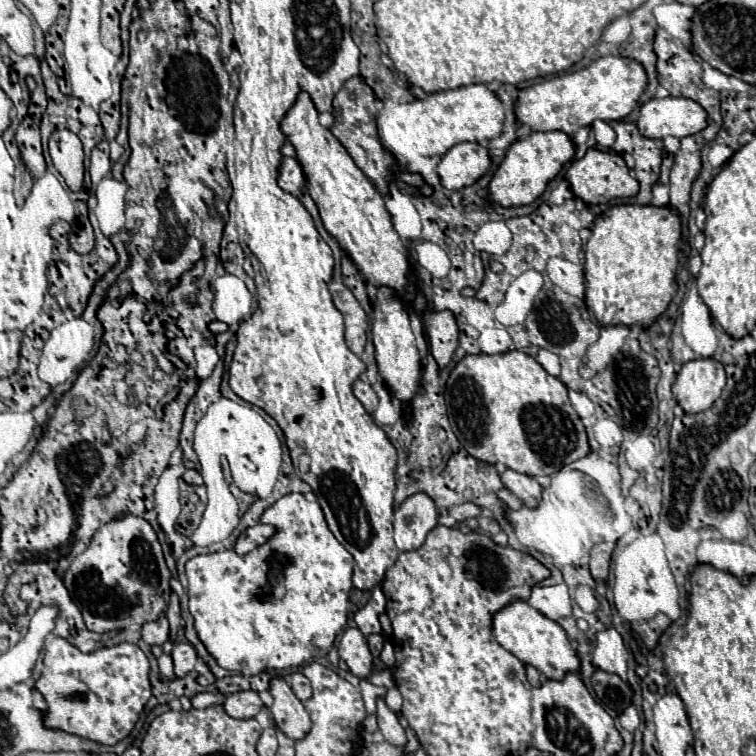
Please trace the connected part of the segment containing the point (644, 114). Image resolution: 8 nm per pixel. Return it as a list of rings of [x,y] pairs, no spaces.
[[[684,97],[650,99],[640,107],[636,125],[640,135],[648,139],[664,139],[668,135],[682,139],[706,127],[706,111]]]

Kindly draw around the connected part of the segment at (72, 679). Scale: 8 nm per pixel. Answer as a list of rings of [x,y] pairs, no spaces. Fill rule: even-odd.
[[[54,637],[52,643],[46,645],[42,659],[44,659],[44,671],[36,681],[36,691],[40,691],[44,701],[48,703],[44,725],[50,729],[62,729],[66,733],[96,741],[100,745],[116,745],[134,729],[146,701],[152,695],[152,685],[148,677],[150,663],[142,653],[142,649],[132,643],[120,643],[114,647],[96,649],[94,653],[82,653],[66,639]]]

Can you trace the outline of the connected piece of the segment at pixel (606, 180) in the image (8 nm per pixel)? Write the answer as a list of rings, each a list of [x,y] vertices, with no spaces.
[[[588,149],[588,153],[574,161],[566,173],[568,183],[572,187],[572,193],[580,197],[586,205],[598,205],[598,203],[608,203],[612,199],[628,199],[636,197],[638,193],[638,181],[630,175],[630,169],[626,167],[622,155],[610,153],[610,151],[598,151],[598,149]]]

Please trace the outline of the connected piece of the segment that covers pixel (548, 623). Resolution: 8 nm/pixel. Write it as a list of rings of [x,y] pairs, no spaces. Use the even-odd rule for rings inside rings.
[[[514,599],[494,615],[494,637],[522,663],[534,665],[538,671],[542,671],[544,677],[564,677],[566,673],[580,669],[578,655],[572,649],[566,631],[556,621],[536,611],[528,601]]]

